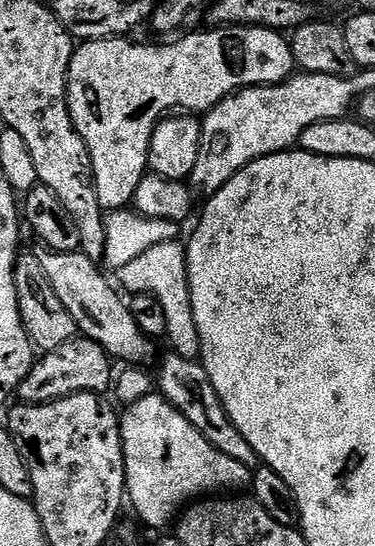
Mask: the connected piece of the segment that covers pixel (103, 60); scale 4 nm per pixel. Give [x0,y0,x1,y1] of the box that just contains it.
[66,26,296,212]

